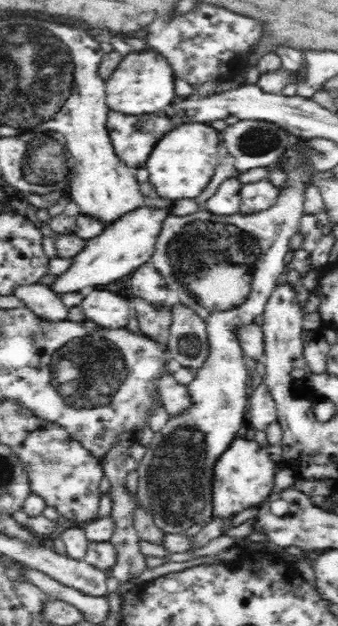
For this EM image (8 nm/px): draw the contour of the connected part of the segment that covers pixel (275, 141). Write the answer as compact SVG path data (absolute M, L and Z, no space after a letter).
M239 120L224 131L224 146L233 156L233 165L240 171L276 165L280 153L295 142L286 130L274 123Z

